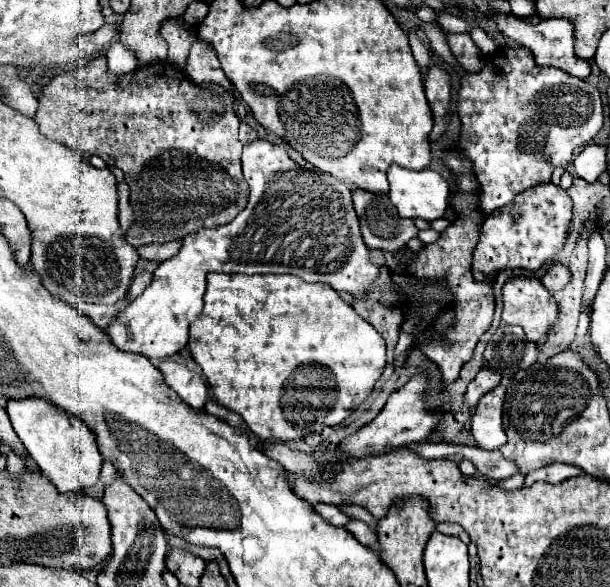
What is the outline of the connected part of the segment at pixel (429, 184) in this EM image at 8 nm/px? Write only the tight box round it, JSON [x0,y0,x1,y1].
[388,164,450,222]

